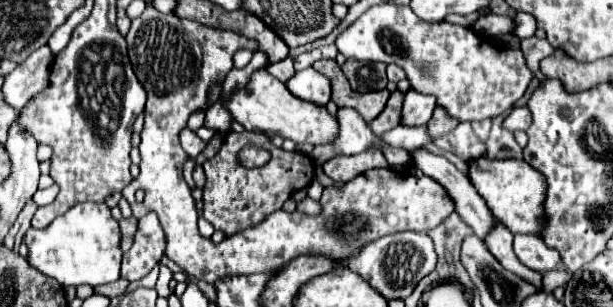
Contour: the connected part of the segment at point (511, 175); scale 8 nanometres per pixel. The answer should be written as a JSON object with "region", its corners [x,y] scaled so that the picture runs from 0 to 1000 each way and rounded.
{"region":[[[778,511],[765,518],[762,577],[791,648],[794,674],[811,700],[811,720],[821,726],[837,765],[840,759],[873,759],[883,746],[883,648],[889,648],[889,583],[879,557],[869,557],[853,518],[794,518]]]}

